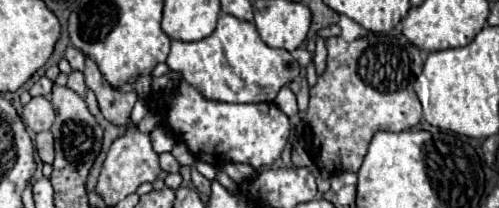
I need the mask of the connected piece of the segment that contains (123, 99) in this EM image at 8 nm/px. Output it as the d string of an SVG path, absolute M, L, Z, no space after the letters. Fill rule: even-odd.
M86 57L84 77L86 77L86 87L90 87L96 93L102 115L118 127L128 125L132 107L138 101L138 93L136 91L120 93L118 89L108 85L108 81L104 81L104 75L100 73L100 69L98 69L96 61L92 61L92 57Z

